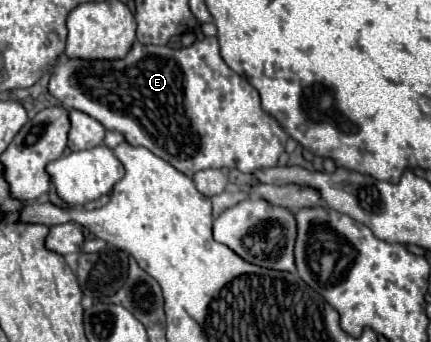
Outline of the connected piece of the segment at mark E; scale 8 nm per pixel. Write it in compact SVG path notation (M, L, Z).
M203 38L195 44L191 44L189 48L169 48L169 46L145 46L141 42L135 42L131 52L123 58L123 60L69 60L65 64L57 64L53 74L51 74L51 82L49 82L49 92L67 108L73 110L81 110L89 116L93 116L95 120L99 120L107 130L115 130L121 132L125 136L127 144L133 146L143 146L149 148L155 156L161 156L165 162L169 162L171 166L175 166L179 172L183 172L185 176L193 176L199 170L207 170L207 168L237 168L241 172L253 172L259 168L269 168L273 164L277 164L277 158L281 156L281 152L285 150L285 142L287 142L287 134L285 130L277 124L275 118L271 118L269 114L265 114L261 110L259 104L259 92L247 82L247 78L237 76L221 58L219 54L219 42L217 38Z

